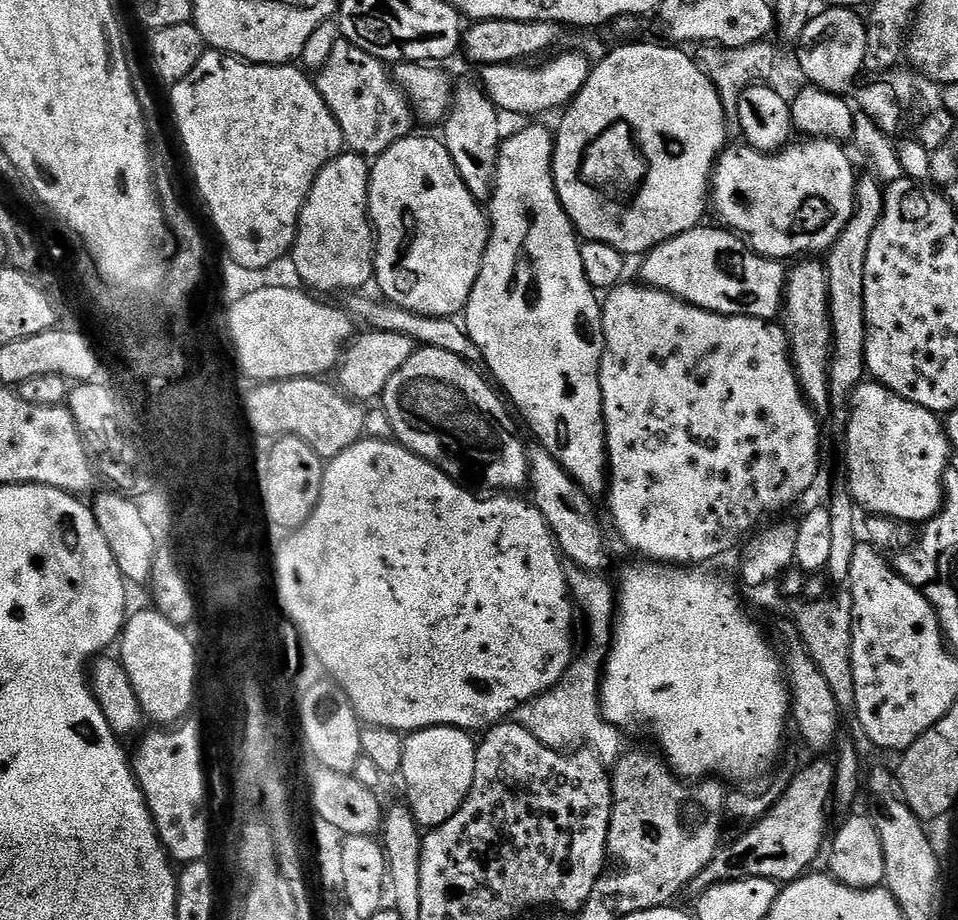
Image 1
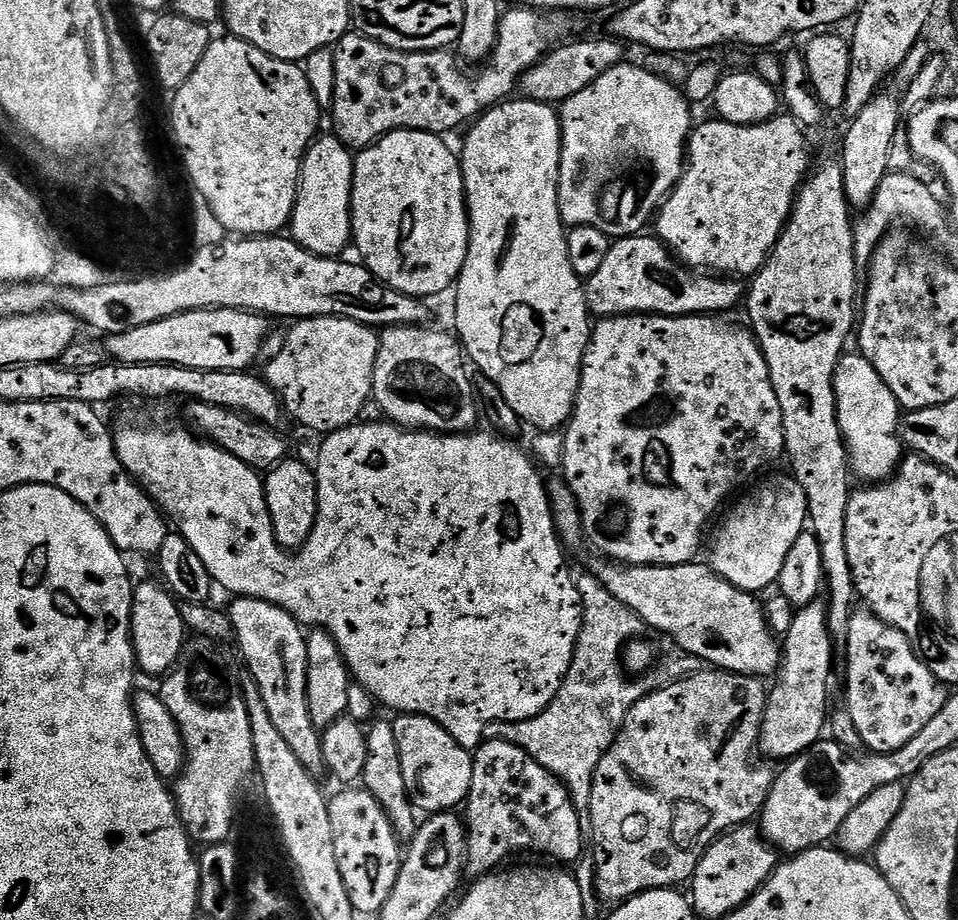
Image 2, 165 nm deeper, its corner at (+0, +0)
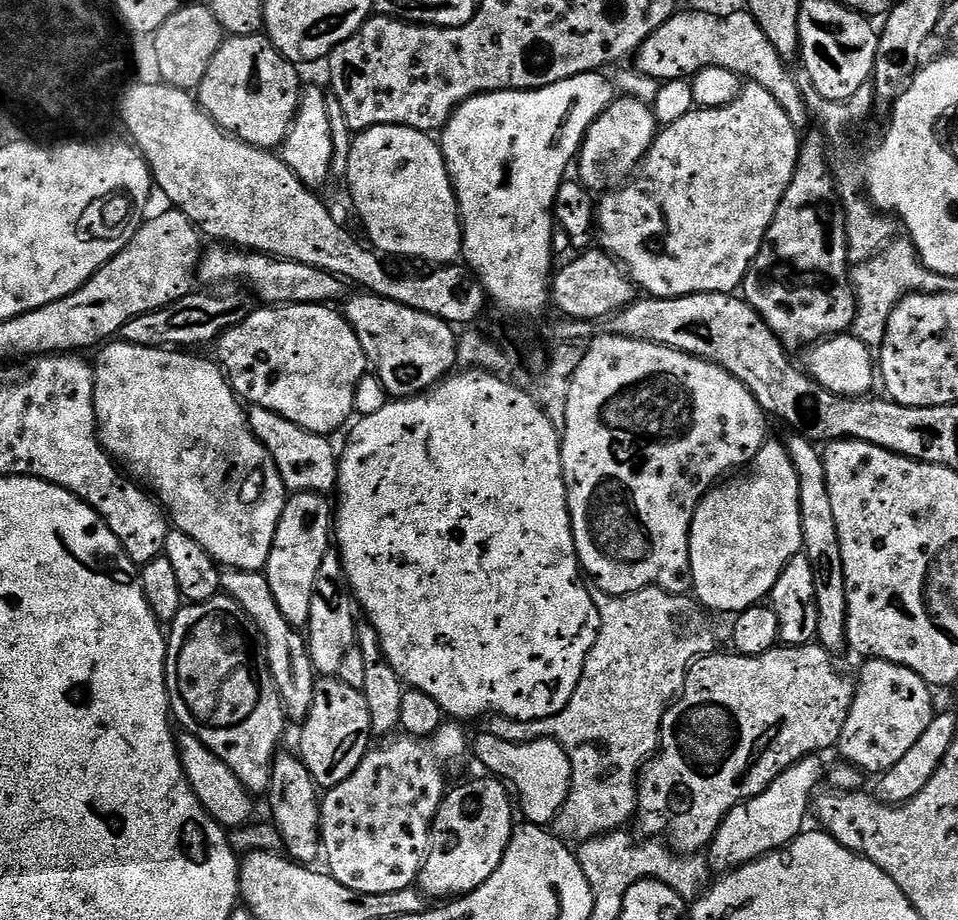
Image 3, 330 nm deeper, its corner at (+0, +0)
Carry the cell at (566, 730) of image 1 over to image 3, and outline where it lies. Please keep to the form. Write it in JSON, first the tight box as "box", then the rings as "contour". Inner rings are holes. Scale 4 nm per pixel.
{"box":[487,587,718,842],"contour":[[[597,587],[591,589],[591,594],[600,615],[600,629],[570,702],[566,702],[558,714],[541,720],[513,720],[510,716],[496,714],[491,717],[487,728],[491,736],[511,744],[529,744],[531,740],[547,738],[557,740],[562,750],[566,750],[572,767],[570,794],[554,821],[556,836],[565,842],[583,842],[595,836],[606,836],[621,829],[631,816],[633,819],[637,815],[640,769],[656,755],[662,743],[660,727],[664,712],[672,703],[674,693],[679,694],[684,688],[688,669],[699,657],[711,656],[718,648],[704,621],[705,613],[691,595],[643,588],[628,596],[611,596]]]}

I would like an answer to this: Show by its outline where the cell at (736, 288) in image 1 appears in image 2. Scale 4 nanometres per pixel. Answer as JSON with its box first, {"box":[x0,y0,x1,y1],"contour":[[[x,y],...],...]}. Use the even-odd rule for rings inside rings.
{"box":[584,234,746,318],"contour":[[[641,234],[639,236],[622,236],[613,243],[610,254],[597,273],[587,277],[584,293],[588,303],[588,311],[593,317],[607,318],[609,316],[631,316],[647,314],[650,316],[703,316],[705,314],[724,314],[736,303],[743,301],[746,288],[739,279],[721,278],[716,274],[705,274],[693,270],[680,263],[671,252],[665,248],[655,235]]]}

